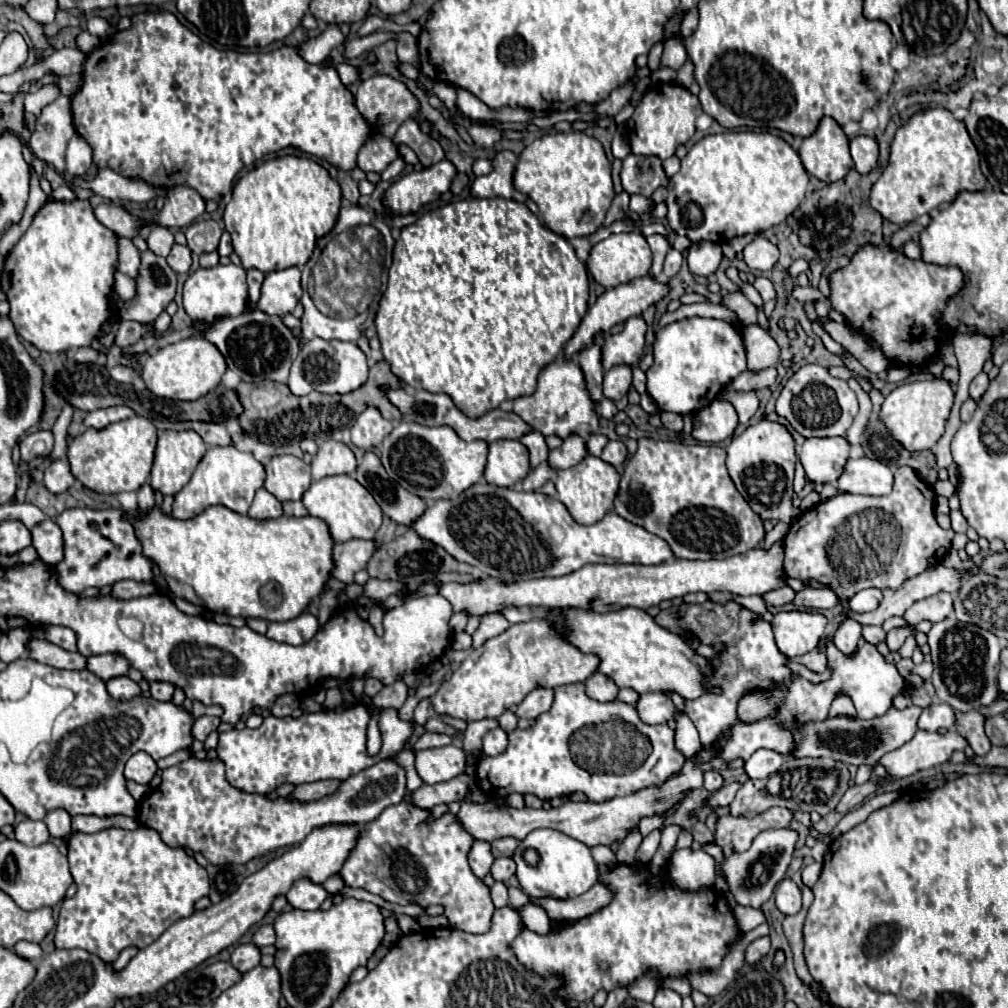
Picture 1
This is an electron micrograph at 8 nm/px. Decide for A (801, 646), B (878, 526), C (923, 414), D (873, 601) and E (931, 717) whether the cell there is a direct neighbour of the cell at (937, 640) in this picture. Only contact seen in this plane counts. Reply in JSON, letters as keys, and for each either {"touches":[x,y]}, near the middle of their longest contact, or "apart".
{"A":"apart","B":"apart","C":"apart","D":"apart","E":{"touches":[945,703]}}

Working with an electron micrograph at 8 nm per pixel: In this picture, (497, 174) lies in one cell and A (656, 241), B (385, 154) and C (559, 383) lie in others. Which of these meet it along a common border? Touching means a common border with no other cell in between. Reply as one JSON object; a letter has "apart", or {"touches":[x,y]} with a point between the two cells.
{"A":"apart","B":"apart","C":"apart"}

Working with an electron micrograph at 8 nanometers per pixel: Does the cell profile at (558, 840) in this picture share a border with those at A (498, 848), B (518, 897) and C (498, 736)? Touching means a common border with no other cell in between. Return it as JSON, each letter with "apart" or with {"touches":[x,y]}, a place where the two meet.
{"A":{"touches":[514,848]},"B":{"touches":[523,890]},"C":"apart"}

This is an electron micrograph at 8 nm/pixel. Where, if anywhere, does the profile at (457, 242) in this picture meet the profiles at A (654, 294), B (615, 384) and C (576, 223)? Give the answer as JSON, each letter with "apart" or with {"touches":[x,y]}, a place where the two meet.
{"A":{"touches":[576,330]},"B":"apart","C":{"touches":[550,229]}}

